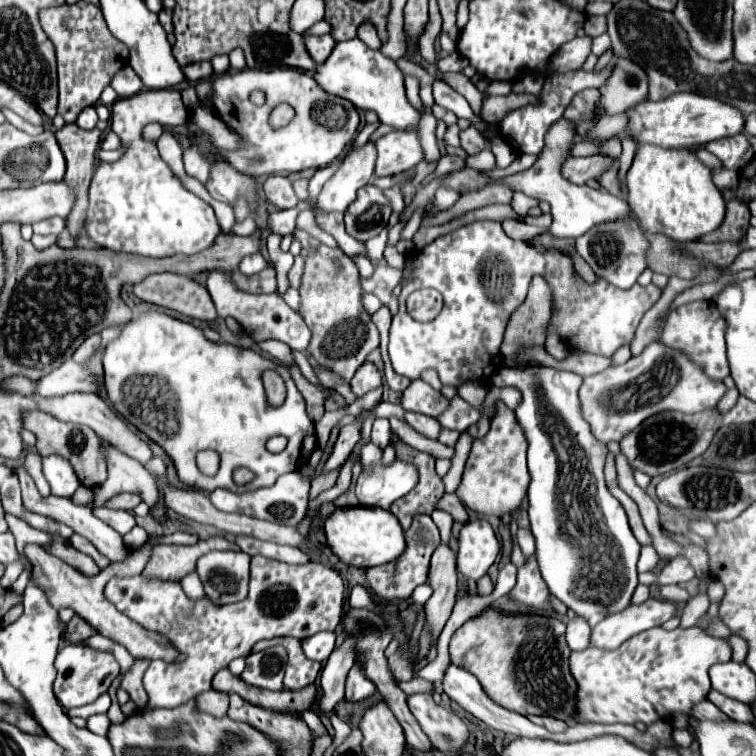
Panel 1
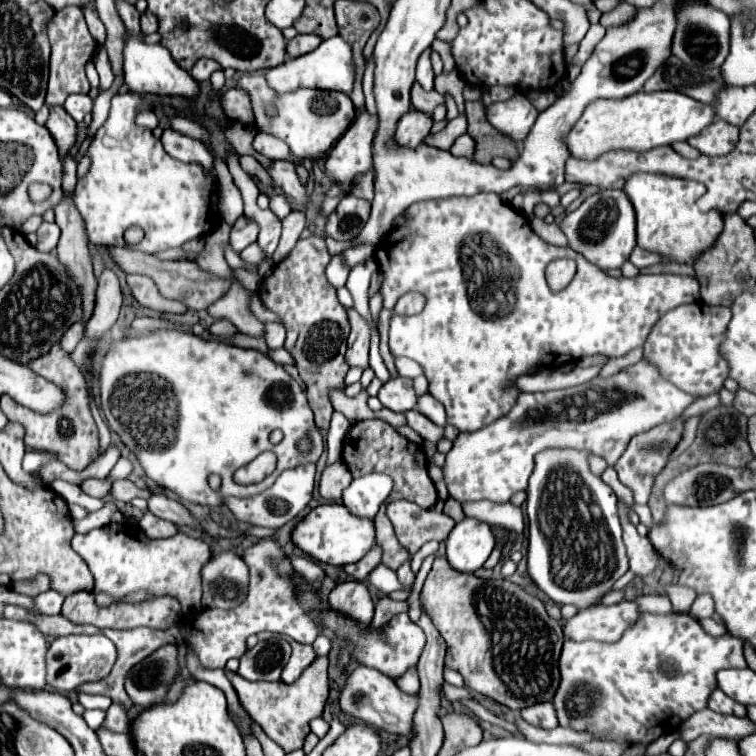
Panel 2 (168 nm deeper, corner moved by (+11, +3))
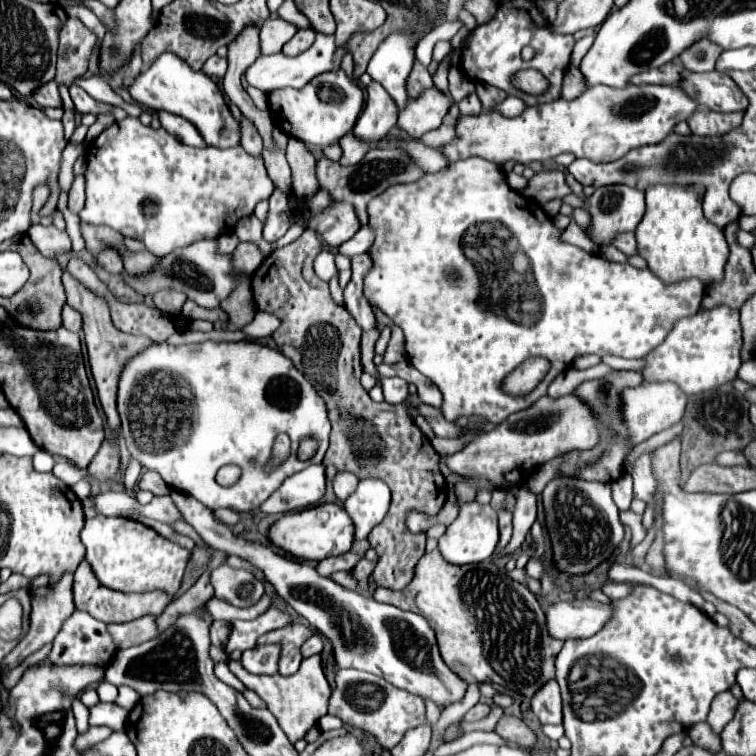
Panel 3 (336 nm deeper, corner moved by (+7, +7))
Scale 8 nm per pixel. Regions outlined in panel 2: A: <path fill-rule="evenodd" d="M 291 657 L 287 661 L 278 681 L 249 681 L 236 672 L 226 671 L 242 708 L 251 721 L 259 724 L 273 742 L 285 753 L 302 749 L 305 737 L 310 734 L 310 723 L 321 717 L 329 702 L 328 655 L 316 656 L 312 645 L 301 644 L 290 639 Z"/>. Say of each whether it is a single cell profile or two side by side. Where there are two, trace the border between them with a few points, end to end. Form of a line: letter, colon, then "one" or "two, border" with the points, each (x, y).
A: two, border (316, 656), (293, 681), (287, 683), (280, 680)

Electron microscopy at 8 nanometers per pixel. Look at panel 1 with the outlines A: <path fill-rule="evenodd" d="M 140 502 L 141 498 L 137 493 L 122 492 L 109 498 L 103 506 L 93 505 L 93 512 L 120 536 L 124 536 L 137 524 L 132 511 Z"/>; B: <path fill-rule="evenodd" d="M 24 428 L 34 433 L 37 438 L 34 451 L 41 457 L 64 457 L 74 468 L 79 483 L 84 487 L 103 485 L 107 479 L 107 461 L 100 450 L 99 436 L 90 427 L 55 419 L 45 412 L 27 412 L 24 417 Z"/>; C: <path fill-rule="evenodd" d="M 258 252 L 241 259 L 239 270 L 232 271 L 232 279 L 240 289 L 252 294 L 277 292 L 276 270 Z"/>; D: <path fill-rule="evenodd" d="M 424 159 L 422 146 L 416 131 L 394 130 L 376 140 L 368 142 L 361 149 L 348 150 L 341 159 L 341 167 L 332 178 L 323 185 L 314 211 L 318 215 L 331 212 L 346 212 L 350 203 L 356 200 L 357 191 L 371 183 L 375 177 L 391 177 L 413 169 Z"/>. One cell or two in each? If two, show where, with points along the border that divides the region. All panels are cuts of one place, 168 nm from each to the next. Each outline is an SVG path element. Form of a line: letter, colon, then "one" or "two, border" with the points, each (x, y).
A: two, border (102, 506), (129, 510), (131, 512)
B: one
C: two, border (270, 265), (251, 275), (245, 275), (239, 270)
D: two, border (375, 143), (376, 158), (372, 173), (373, 177)

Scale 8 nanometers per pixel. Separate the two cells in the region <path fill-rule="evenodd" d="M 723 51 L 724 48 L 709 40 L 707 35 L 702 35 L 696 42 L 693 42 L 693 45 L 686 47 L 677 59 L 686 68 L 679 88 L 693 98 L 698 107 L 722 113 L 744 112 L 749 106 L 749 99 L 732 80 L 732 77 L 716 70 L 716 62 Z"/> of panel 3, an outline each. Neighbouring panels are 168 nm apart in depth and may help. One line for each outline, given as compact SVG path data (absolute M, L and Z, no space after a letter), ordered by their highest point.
M702 35L683 50L677 60L690 72L712 72L716 70L716 62L723 51L724 48L709 40L707 35Z
M686 70L679 88L693 98L698 107L714 112L744 112L749 106L749 99L732 77L718 70L705 73Z

